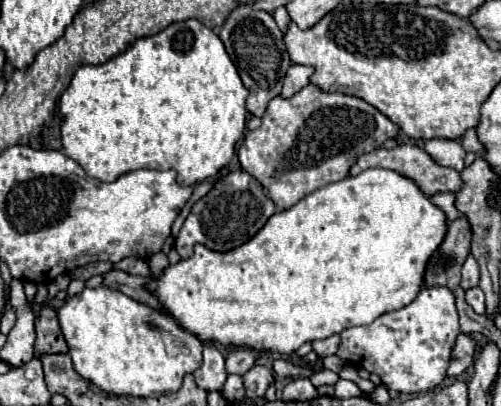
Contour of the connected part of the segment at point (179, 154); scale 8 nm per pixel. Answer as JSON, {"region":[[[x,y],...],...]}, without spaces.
{"region":[[[198,19],[172,23],[156,35],[136,39],[134,43],[130,43],[130,47],[124,53],[116,55],[114,59],[110,59],[102,65],[84,65],[74,73],[68,89],[60,97],[62,145],[64,145],[64,151],[68,157],[72,157],[90,177],[100,179],[100,181],[114,181],[116,177],[120,177],[128,171],[134,171],[134,169],[158,169],[158,171],[174,169],[178,173],[176,175],[178,185],[196,185],[204,179],[214,179],[220,173],[220,169],[226,167],[230,163],[230,159],[234,157],[236,143],[242,139],[244,127],[246,127],[246,107],[244,107],[246,95],[248,95],[248,91],[242,85],[242,79],[240,79],[232,59],[228,57],[224,43],[220,41],[220,37],[212,29],[202,25]]]}

